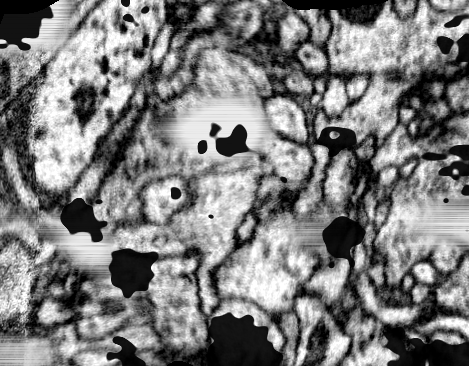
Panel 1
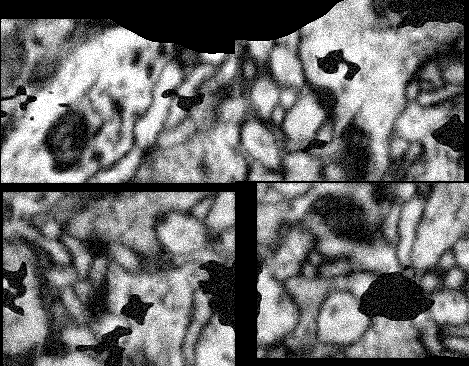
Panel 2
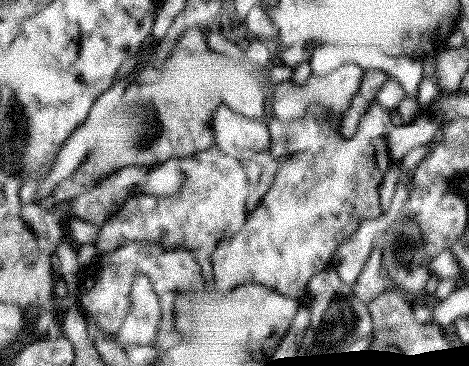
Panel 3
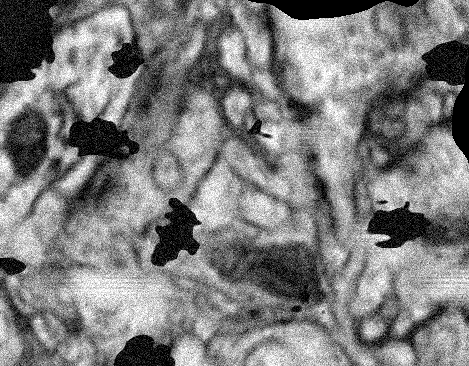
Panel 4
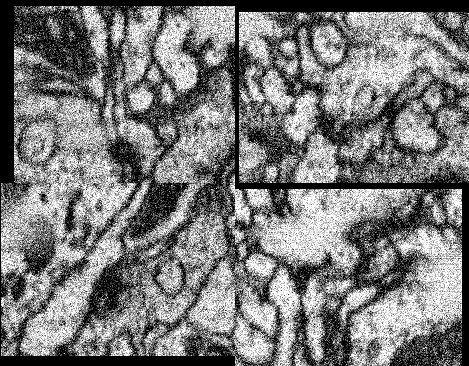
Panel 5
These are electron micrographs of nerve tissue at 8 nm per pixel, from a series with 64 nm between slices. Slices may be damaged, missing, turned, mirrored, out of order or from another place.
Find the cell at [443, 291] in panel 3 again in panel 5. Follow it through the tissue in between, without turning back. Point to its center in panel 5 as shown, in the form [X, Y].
[168, 96]

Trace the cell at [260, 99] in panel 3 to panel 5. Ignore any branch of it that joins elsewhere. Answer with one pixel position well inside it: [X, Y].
[264, 316]

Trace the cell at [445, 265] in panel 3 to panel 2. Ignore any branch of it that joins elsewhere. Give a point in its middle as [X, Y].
[468, 255]

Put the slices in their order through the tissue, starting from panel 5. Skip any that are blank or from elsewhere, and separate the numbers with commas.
5, 4, 2, 1, 3

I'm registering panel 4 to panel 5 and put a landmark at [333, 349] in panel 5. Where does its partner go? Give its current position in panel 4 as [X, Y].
[359, 218]

